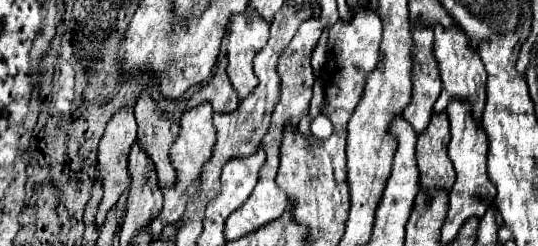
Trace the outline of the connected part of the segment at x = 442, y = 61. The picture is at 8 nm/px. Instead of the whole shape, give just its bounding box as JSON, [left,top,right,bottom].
[433,23,487,119]

